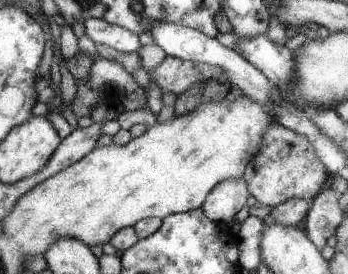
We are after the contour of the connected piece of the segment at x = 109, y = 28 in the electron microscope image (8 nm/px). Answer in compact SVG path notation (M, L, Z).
M90 18L85 25L86 33L95 39L98 45L108 45L108 47L126 54L140 48L138 35L116 24L108 23L108 20Z

